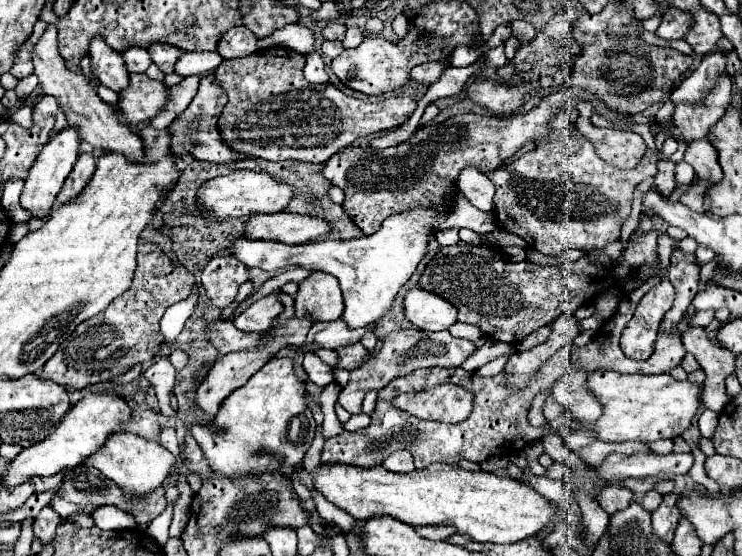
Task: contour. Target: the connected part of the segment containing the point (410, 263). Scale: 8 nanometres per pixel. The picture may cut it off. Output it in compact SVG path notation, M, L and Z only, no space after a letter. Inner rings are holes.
M455 190L451 210L439 208L413 208L399 214L389 216L381 228L357 240L321 240L321 242L307 242L307 244L281 244L281 242L265 242L265 240L247 240L235 238L235 246L231 254L241 260L249 268L261 270L277 270L287 266L301 266L311 272L325 272L337 276L339 286L343 290L345 312L343 320L349 328L363 328L377 322L393 304L393 298L401 290L401 286L411 278L417 264L427 254L427 244L439 232L449 228L471 228L477 234L489 234L497 228L497 220L491 212L477 210L461 190Z

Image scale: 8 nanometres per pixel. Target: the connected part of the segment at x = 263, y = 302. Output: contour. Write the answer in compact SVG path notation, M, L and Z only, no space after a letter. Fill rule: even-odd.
M275 290L269 296L263 296L261 300L255 300L241 316L237 316L237 326L245 332L257 332L267 334L273 326L273 320L281 314L283 304L279 300L279 290Z

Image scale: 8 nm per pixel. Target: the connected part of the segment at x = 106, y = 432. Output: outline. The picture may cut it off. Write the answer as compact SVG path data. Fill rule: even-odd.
M101 392L101 394L87 394L79 404L75 404L63 418L63 422L57 426L57 430L47 436L43 442L37 442L31 448L25 448L9 466L7 472L1 478L3 486L17 486L33 476L53 476L65 468L79 466L87 456L95 454L101 446L101 442L107 442L107 438L117 432L123 424L127 424L131 418L131 408L127 400L113 392Z

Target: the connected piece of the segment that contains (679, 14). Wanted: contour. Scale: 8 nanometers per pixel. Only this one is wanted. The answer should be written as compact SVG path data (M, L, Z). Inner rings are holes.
M667 10L657 32L663 34L663 40L681 40L687 36L691 24L693 14L685 14L683 10Z

